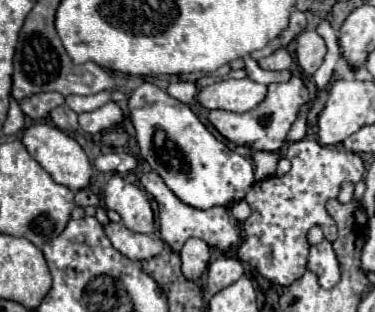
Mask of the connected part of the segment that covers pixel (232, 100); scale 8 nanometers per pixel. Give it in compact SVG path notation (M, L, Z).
M223 79L213 85L203 87L197 93L199 103L205 109L227 109L243 113L259 105L267 95L267 85L255 83L251 79Z

